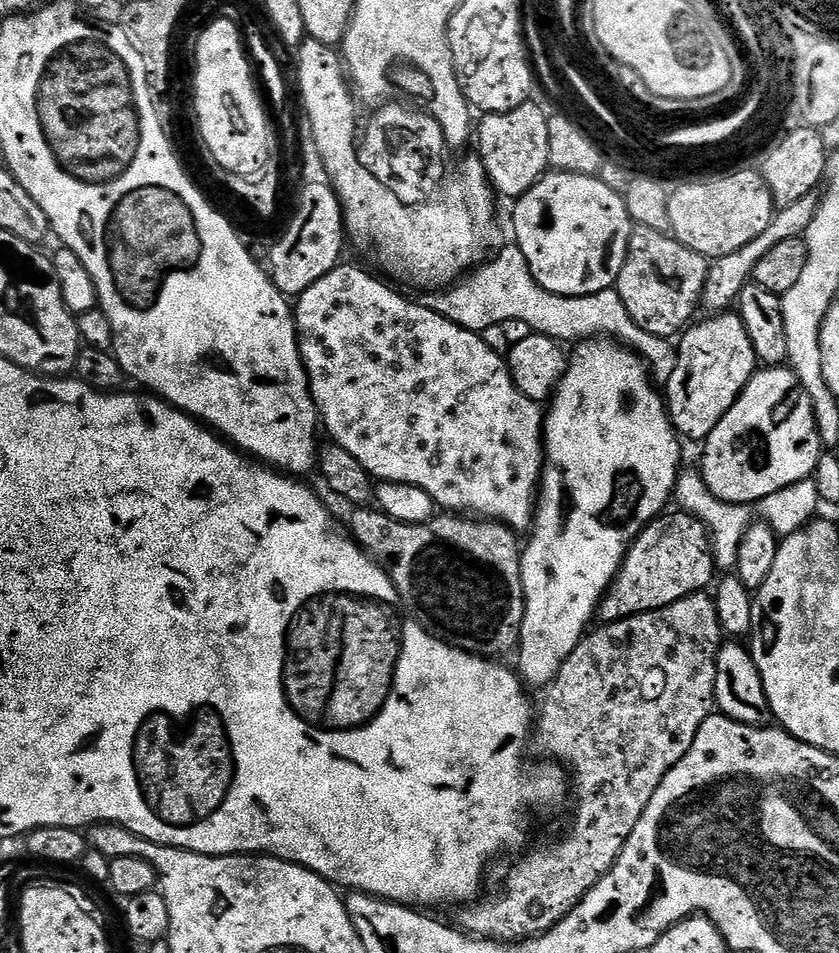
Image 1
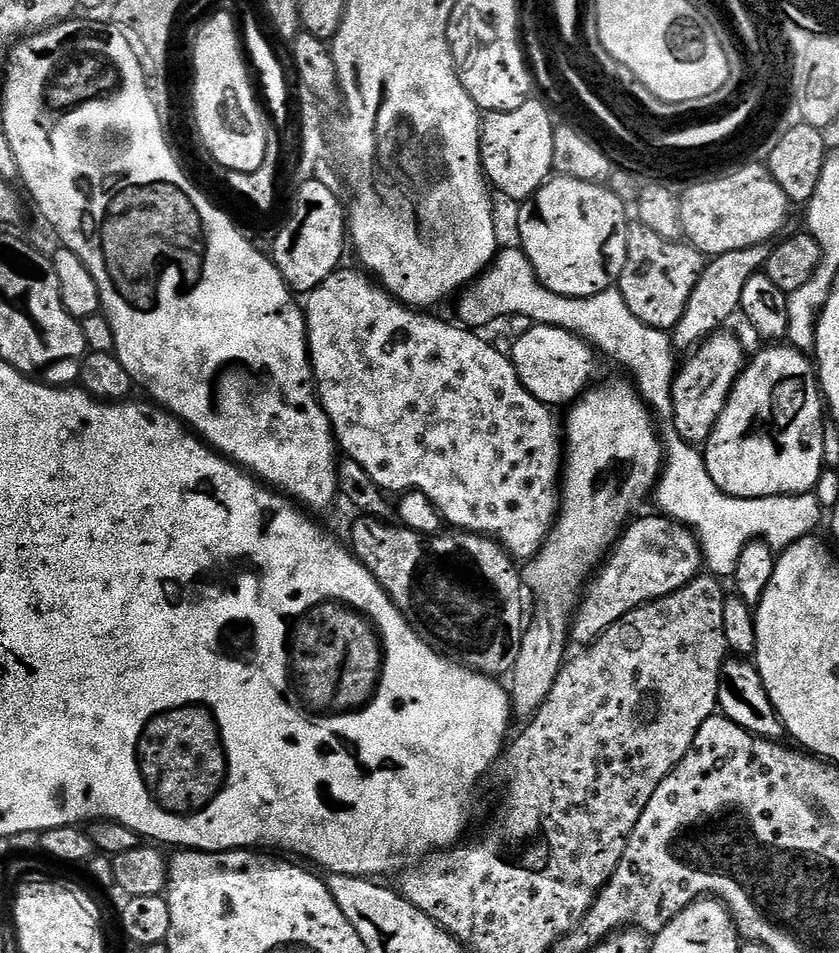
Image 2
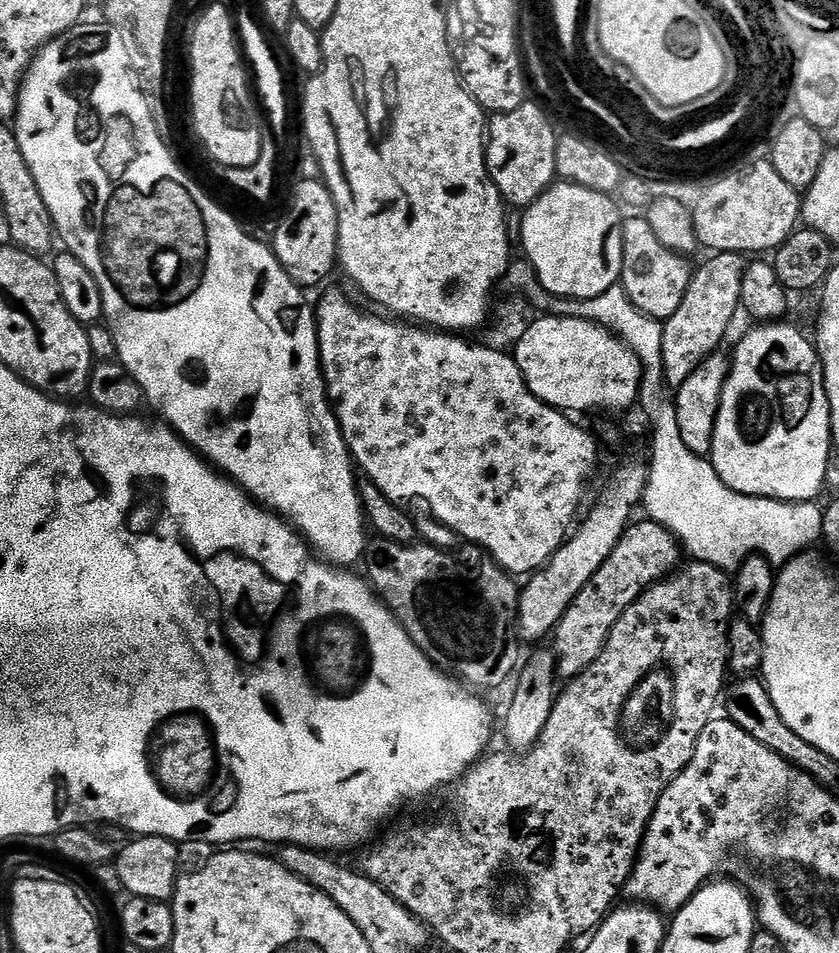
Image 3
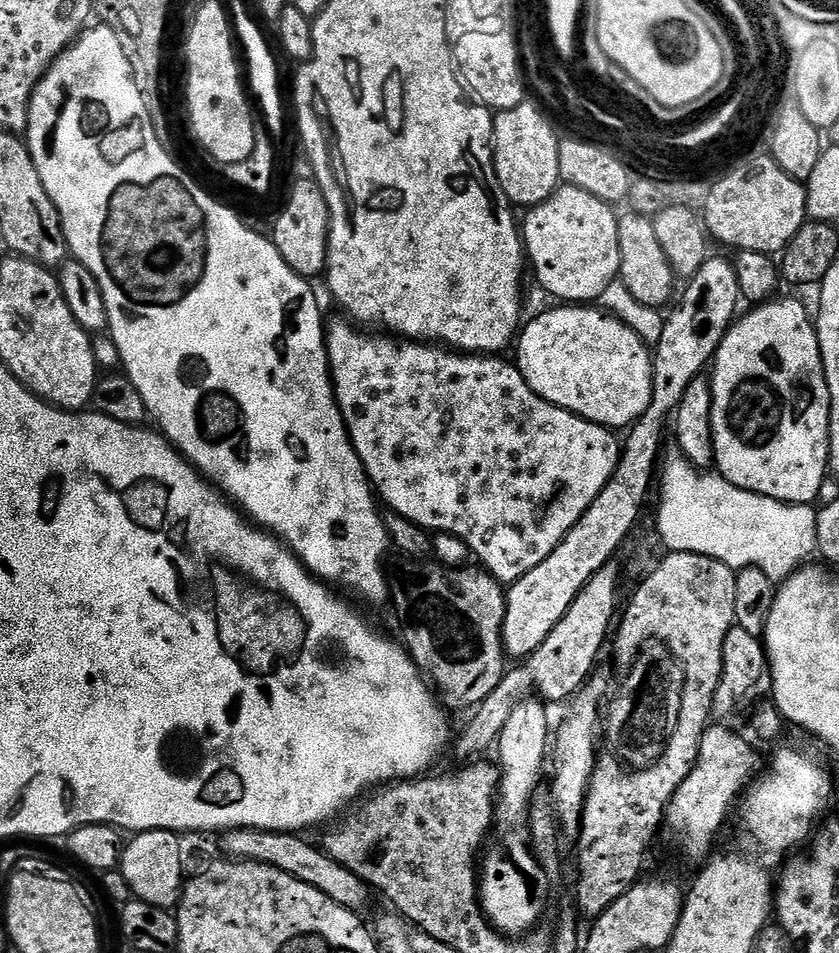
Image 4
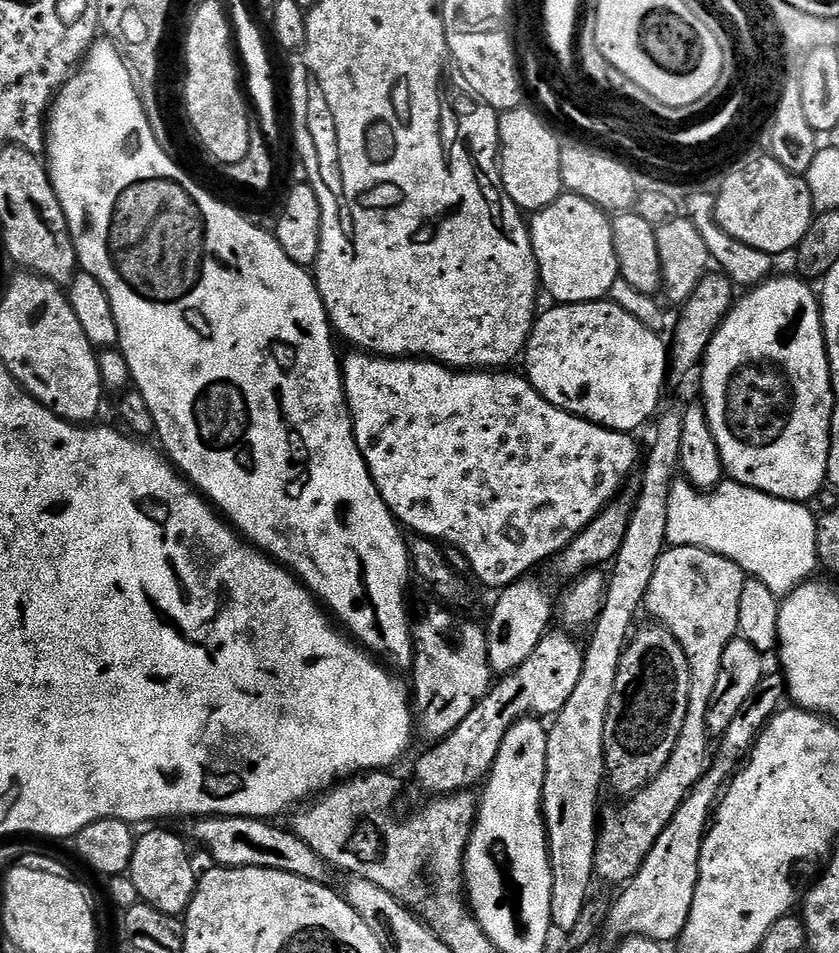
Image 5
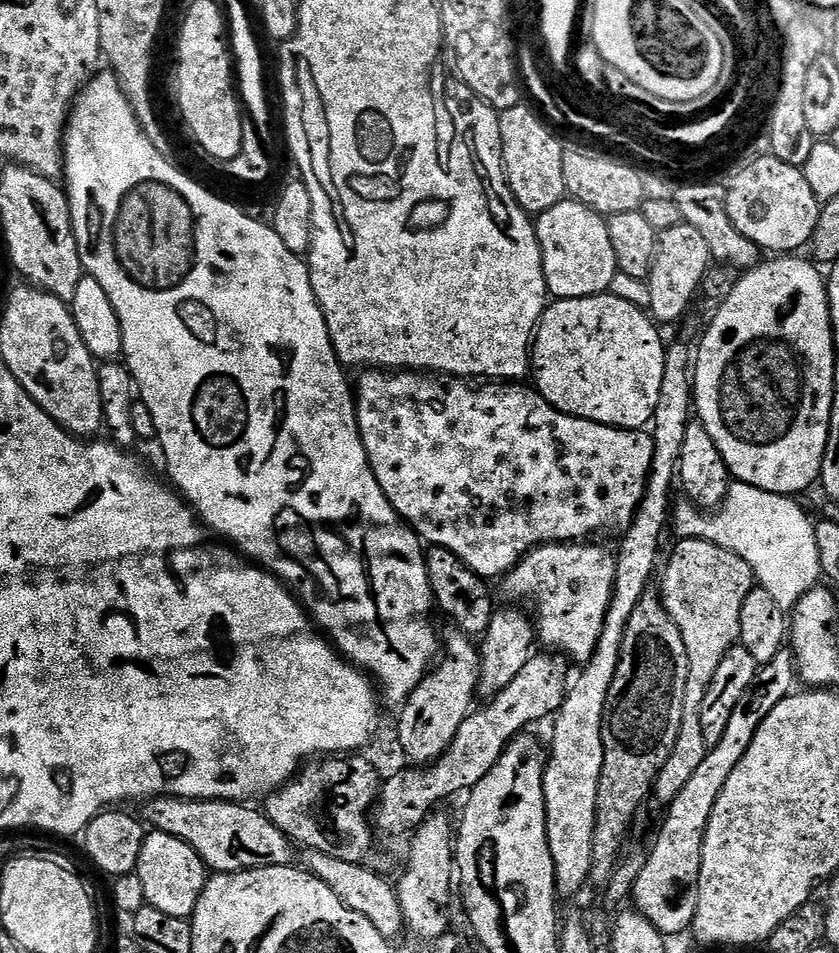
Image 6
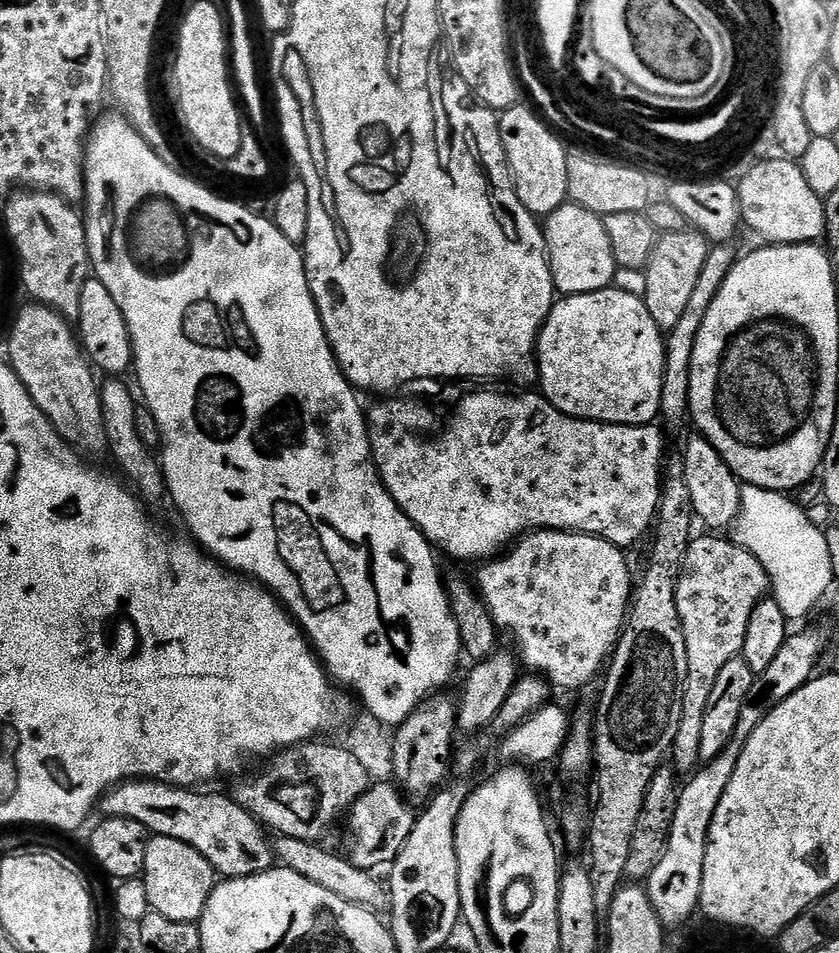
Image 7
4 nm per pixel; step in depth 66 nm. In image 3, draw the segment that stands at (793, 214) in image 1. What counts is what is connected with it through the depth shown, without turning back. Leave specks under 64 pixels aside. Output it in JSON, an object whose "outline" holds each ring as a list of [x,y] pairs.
{"outline":[[[717,252],[710,256],[700,268],[693,271],[690,286],[686,286],[686,298],[682,298],[682,306],[670,314],[670,318],[663,321],[662,330],[662,366],[664,367],[664,381],[672,390],[680,388],[706,357],[713,355],[716,348],[724,340],[728,327],[736,320],[736,312],[741,311],[740,299],[742,298],[742,278],[747,266],[747,259],[739,252]]]}

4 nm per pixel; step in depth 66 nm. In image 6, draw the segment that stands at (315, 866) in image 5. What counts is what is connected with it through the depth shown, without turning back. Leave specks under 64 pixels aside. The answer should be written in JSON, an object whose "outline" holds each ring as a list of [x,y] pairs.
{"outline":[[[157,796],[143,805],[143,819],[149,825],[152,823],[155,831],[182,838],[182,842],[195,850],[213,873],[291,865],[297,852],[291,838],[282,834],[261,809],[259,812],[252,807],[256,806],[235,800],[183,800],[177,796]]]}

